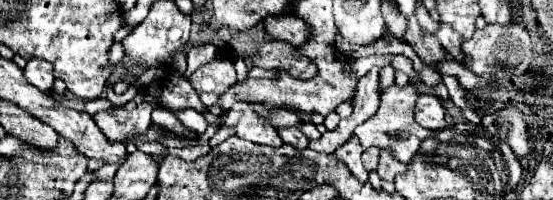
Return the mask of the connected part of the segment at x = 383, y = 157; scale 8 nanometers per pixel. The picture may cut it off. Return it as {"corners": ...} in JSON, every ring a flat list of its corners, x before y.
{"corners":[[384,152,380,154,380,164,378,164,378,176,386,182,394,182,394,178,406,170,406,164,402,164,400,160,396,160,390,152]]}

